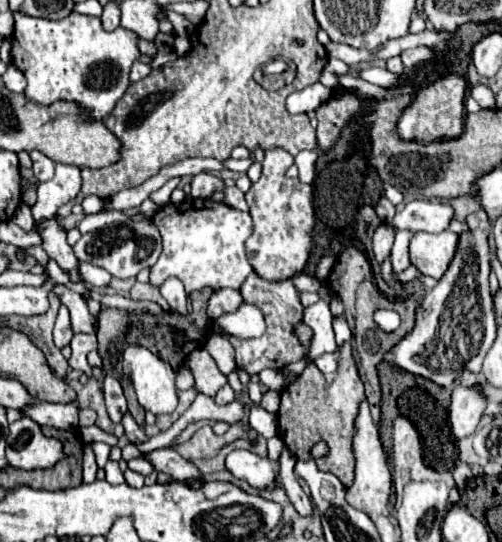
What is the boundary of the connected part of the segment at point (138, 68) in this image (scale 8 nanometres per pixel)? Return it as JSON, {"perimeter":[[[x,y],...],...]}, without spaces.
{"perimeter":[[[137,60],[137,62],[133,64],[133,68],[131,68],[129,80],[131,80],[131,82],[137,82],[137,80],[145,78],[149,72],[151,72],[151,66],[149,66],[149,64],[143,64],[143,62],[139,62],[139,60]]]}

